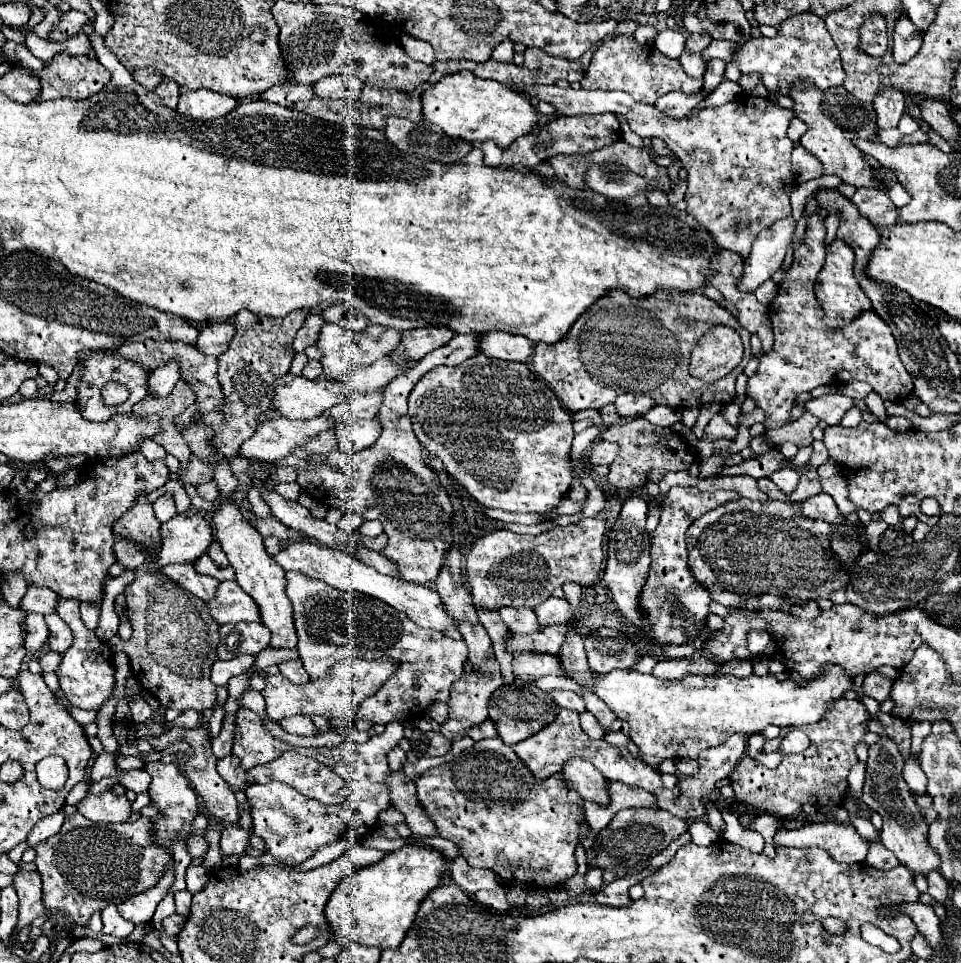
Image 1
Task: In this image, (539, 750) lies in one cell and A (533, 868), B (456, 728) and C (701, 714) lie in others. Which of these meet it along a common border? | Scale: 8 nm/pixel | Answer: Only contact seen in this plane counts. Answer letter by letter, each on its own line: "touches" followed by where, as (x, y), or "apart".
A: touches (529, 768)
B: apart
C: touches (648, 764)

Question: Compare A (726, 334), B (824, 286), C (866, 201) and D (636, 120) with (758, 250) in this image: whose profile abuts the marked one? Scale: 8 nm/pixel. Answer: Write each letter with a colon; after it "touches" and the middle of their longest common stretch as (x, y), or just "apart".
A: apart
B: apart
C: apart
D: touches (761, 231)

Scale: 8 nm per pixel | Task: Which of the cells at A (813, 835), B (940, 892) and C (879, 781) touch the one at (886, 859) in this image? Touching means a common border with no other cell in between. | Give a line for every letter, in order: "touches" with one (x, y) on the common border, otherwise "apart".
A: touches (866, 851)
B: apart
C: touches (891, 851)

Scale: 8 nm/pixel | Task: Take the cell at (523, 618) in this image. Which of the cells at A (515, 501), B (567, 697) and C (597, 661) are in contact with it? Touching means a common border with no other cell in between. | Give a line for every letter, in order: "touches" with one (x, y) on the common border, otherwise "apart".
A: apart
B: apart
C: apart

